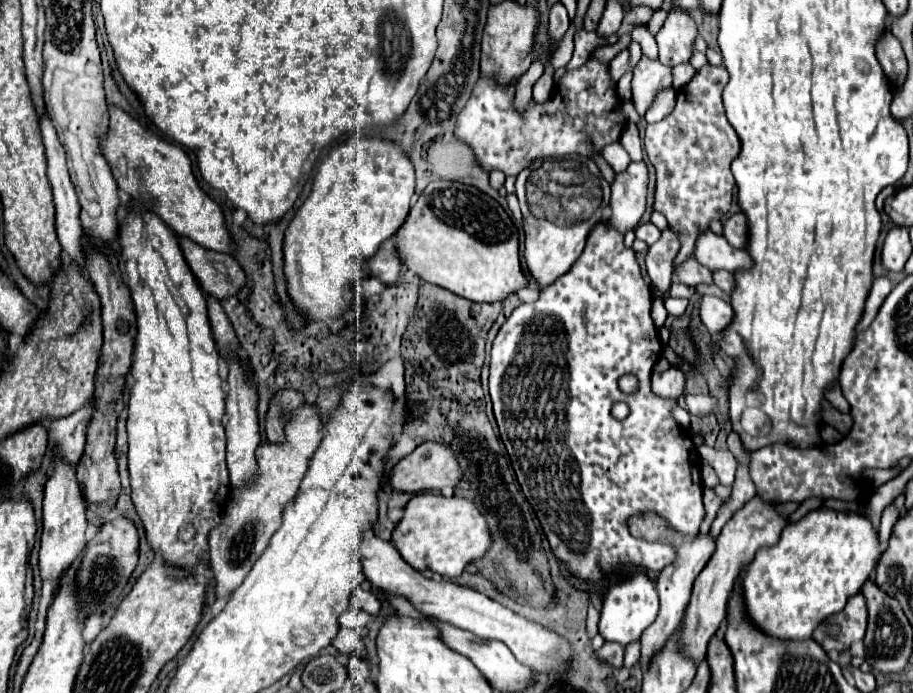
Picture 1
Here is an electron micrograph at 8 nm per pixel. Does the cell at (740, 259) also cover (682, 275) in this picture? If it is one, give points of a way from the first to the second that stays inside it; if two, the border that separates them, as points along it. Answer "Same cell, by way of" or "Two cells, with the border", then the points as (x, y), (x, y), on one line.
Two cells, with the border (693, 255), (697, 259), (697, 262), (699, 262), (699, 264), (706, 266), (707, 268), (709, 268), (709, 270), (712, 271)

